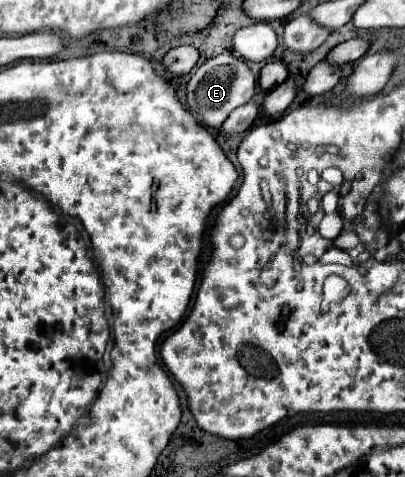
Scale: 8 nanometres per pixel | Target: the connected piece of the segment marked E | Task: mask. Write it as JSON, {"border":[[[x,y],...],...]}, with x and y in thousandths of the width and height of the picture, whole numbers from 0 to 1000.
{"border":[[[548,111],[538,119],[514,124],[504,136],[494,136],[484,145],[484,153],[474,157],[474,166],[459,178],[464,187],[464,229],[474,233],[474,241],[484,249],[494,249],[509,266],[528,266],[538,270],[558,245],[593,220],[612,216],[627,195],[632,195],[632,161],[622,157],[612,132],[593,119],[583,119],[578,111]]]}

